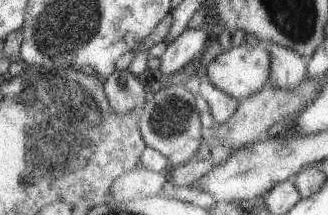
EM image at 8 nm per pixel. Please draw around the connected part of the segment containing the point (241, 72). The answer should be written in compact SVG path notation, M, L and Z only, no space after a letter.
M262 40L252 45L244 42L237 47L229 47L203 68L203 75L221 92L235 100L255 94L264 84L267 84L269 70L268 44Z

